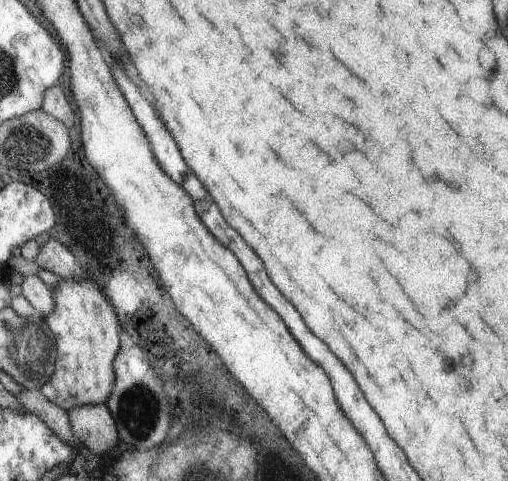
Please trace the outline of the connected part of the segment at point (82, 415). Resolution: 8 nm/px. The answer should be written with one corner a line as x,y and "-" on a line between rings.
104,403
70,407
67,413
74,440
83,443
95,456
118,443
116,423

